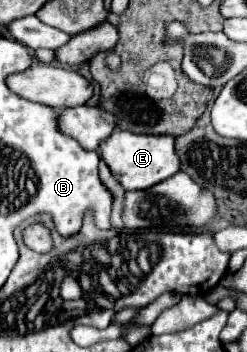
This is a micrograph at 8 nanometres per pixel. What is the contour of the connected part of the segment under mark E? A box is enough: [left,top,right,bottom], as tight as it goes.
[100,130,180,190]

